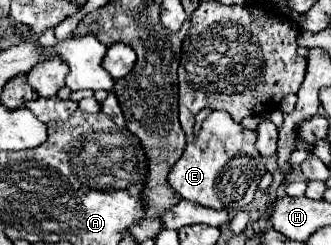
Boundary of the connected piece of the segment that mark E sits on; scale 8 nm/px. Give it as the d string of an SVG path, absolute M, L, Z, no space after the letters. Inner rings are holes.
M213 111L199 131L199 135L187 143L181 159L169 173L169 185L189 201L195 201L213 209L227 209L231 213L243 209L253 201L261 177L267 173L263 157L255 149L255 133L237 125L229 113Z

